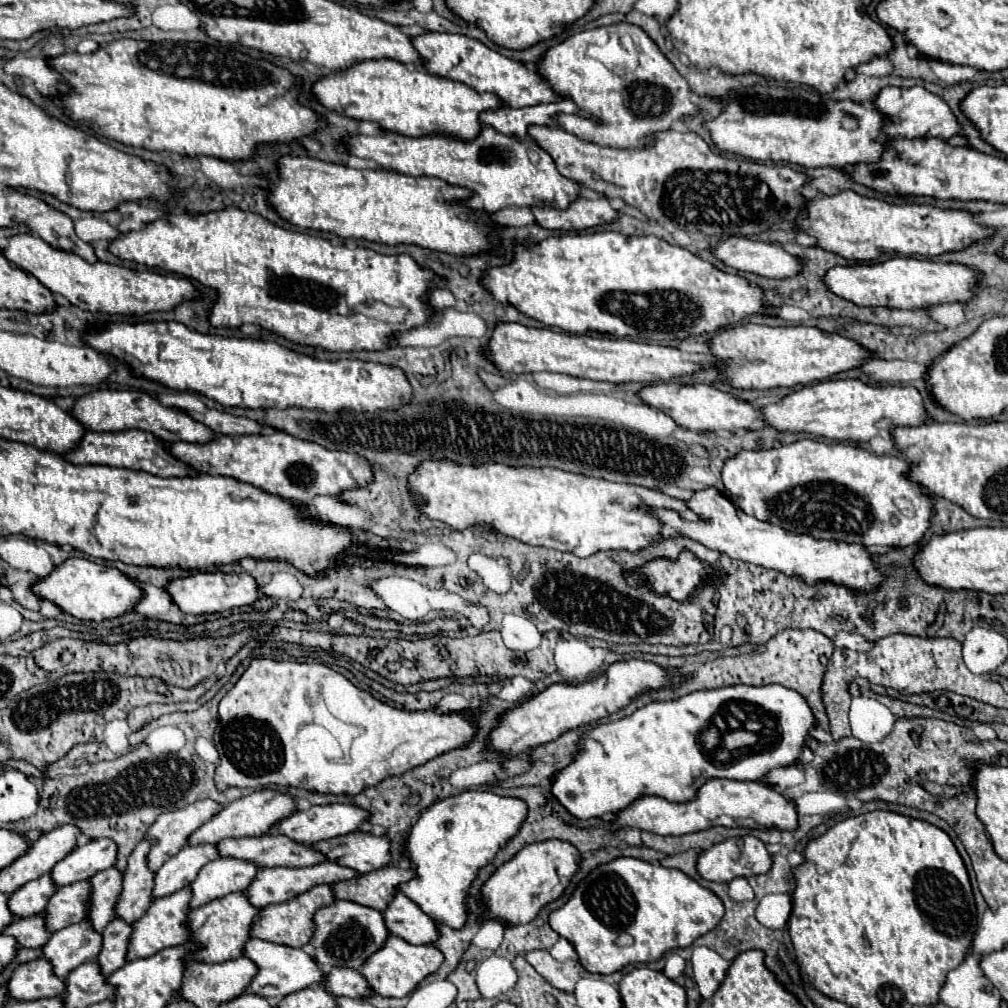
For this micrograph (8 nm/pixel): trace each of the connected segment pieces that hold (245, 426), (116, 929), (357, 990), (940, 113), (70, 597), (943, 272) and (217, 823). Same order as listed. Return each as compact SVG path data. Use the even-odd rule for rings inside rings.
M192 410L192 418L208 426L214 434L258 434L262 428L258 422L250 418L232 416L232 414L218 412L218 410L206 410L202 414Z
M112 920L102 932L102 948L96 956L96 964L102 974L110 974L126 964L126 936L130 936L130 924L124 920Z
M334 968L330 970L324 980L322 986L326 988L326 992L330 996L350 996L350 998L358 998L358 996L368 996L372 994L370 988L366 988L366 980L362 980L358 970L350 970L350 968Z
M886 86L882 88L876 98L874 98L876 110L884 116L888 126L882 128L882 132L890 138L950 138L958 134L958 122L948 104L940 98L934 96L932 92L914 86L914 88L896 88L896 86Z
M68 558L62 564L54 566L48 576L32 584L32 592L40 600L56 604L62 612L72 614L74 618L96 620L96 622L130 612L142 594L140 586L120 570L110 566L100 566L86 558Z
M894 256L878 264L834 266L824 276L826 288L836 296L842 296L844 300L850 300L852 304L910 308L910 310L920 310L932 304L966 302L972 296L972 288L976 280L978 280L978 272L974 268L962 264L918 260L910 256Z
M258 790L258 792L242 796L234 802L230 802L228 806L224 806L212 820L202 824L188 838L188 844L190 846L218 844L218 840L224 840L224 838L244 838L244 836L254 836L256 838L256 836L262 836L264 832L268 832L268 828L272 824L276 824L278 820L290 816L290 812L294 812L294 810L296 810L296 802L288 794L280 794L276 790Z

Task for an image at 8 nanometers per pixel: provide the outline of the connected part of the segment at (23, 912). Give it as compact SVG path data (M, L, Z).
M50 874L40 876L10 894L8 910L12 912L14 918L36 916L38 912L42 912L42 908L46 906L46 900L50 898L50 892L54 892L54 890L56 890L56 886L52 884Z

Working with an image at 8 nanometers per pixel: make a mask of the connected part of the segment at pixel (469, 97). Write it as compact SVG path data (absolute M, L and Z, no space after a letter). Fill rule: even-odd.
M362 60L344 68L342 74L324 76L312 84L312 96L328 110L354 118L376 122L386 132L404 136L450 134L462 140L472 140L480 132L478 114L488 108L498 108L500 100L494 94L478 94L474 88L442 76L432 76L420 68L408 68L396 60Z

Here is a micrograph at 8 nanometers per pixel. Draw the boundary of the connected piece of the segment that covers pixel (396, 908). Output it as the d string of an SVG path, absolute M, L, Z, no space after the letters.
M402 892L394 894L382 912L388 934L402 938L408 944L430 944L438 938L436 922L426 916L410 898Z

